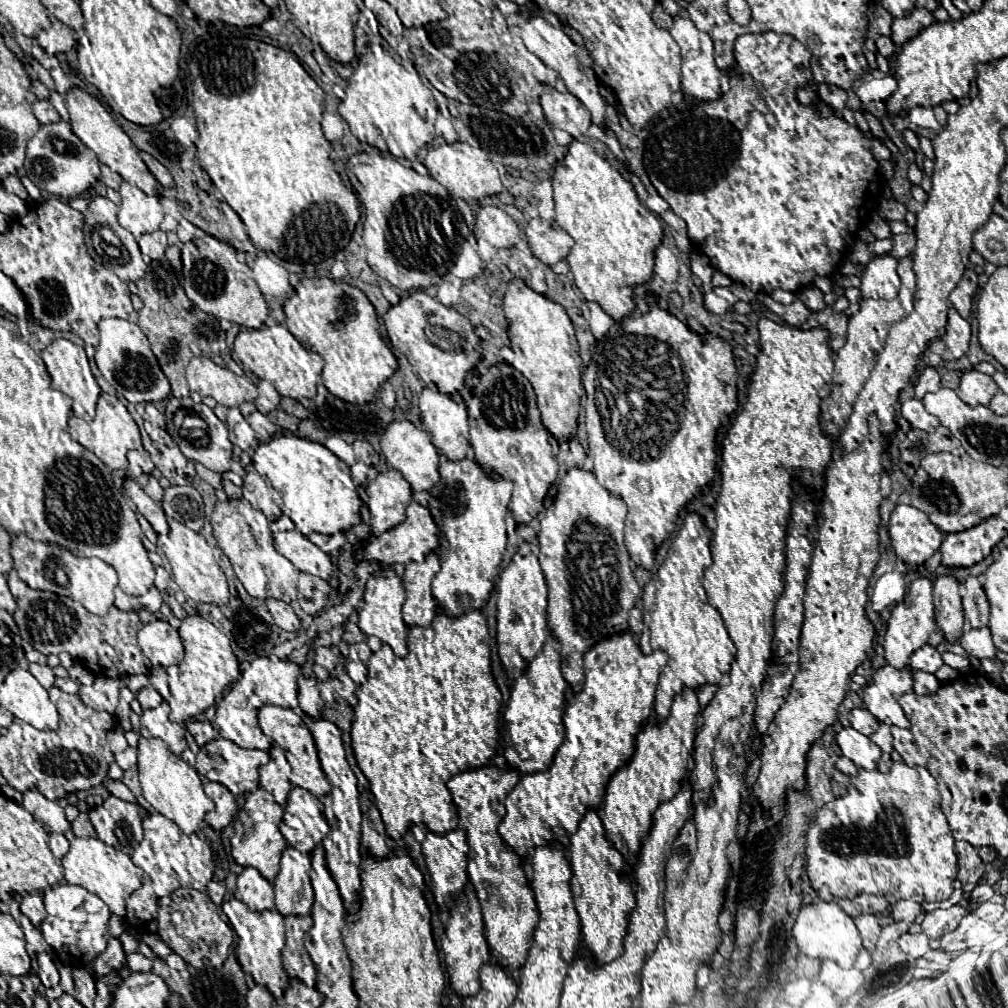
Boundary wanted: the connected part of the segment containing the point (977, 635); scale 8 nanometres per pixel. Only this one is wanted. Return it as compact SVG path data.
M979 628L979 630L969 630L959 638L959 644L971 652L977 658L993 658L997 654L997 648L991 640L989 628Z

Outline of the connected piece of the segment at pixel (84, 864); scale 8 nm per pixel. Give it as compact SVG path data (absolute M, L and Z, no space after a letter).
M75 836L69 842L69 852L63 856L63 868L65 868L65 880L69 884L79 884L89 892L97 894L117 916L125 916L125 900L131 896L131 892L141 888L143 880L143 870L137 868L125 852L103 844L99 838Z

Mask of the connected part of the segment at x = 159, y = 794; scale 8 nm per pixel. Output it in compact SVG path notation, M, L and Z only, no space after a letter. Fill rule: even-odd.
M139 738L137 746L137 766L139 766L139 782L143 790L143 798L165 818L173 820L183 832L191 834L200 830L199 822L203 816L215 808L213 800L203 792L201 778L193 766L175 756L169 746L159 738Z

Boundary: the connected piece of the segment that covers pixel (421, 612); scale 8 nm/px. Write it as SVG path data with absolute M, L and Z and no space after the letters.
M429 554L423 562L411 562L403 574L405 604L403 620L407 626L429 628L437 614L437 602L431 594L431 580L439 572L439 558Z

